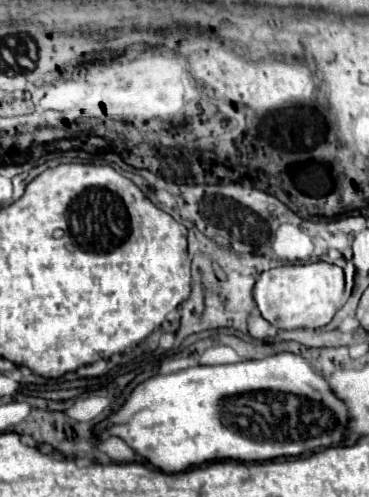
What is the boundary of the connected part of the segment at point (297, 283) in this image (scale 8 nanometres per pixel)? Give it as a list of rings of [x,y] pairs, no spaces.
[[[328,262],[288,264],[262,272],[254,286],[254,300],[260,314],[282,330],[296,328],[322,328],[344,306],[344,272],[340,266]]]

